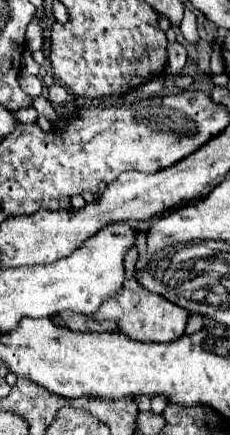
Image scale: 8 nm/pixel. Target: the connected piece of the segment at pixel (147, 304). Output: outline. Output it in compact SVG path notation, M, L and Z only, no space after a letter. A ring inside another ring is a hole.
M130 275L124 281L124 287L112 297L106 299L100 309L94 315L98 321L116 321L118 329L126 335L132 335L136 341L160 341L160 343L170 343L172 339L178 339L184 335L186 321L188 321L188 311L176 307L174 303L168 303L156 293L148 293L144 287L138 285L138 281Z

